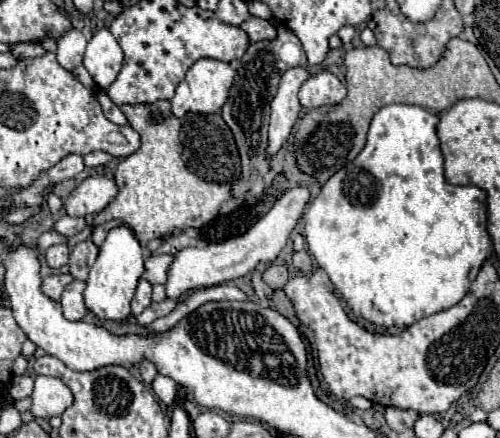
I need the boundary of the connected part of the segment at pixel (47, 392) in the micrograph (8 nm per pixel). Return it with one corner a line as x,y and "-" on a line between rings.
37,377
31,399
33,399
31,413
37,419
39,417
51,419
55,415
61,415
67,407
73,405
73,395
69,387
55,377

